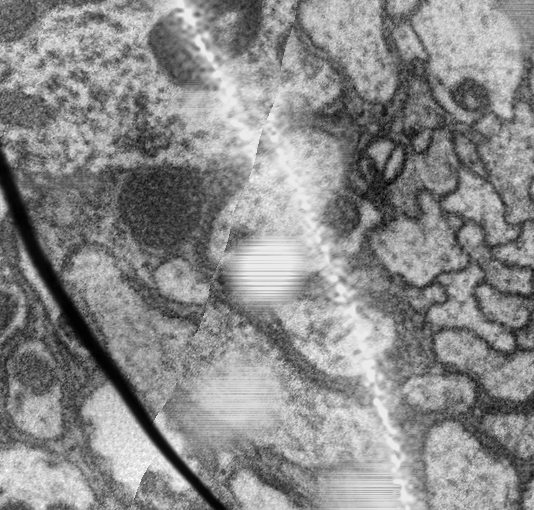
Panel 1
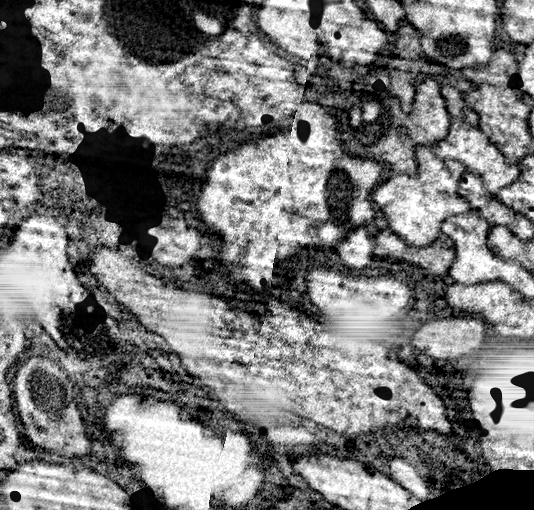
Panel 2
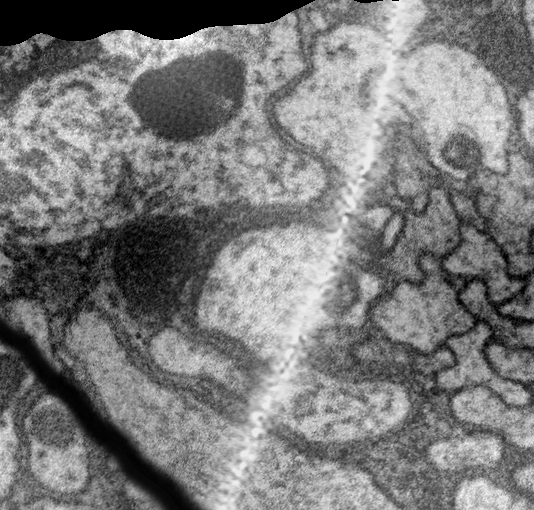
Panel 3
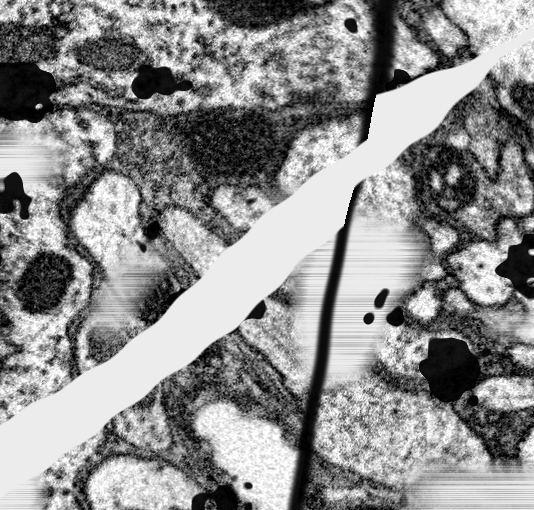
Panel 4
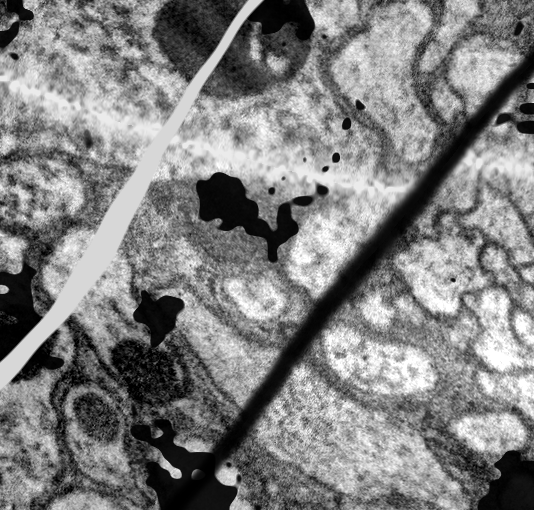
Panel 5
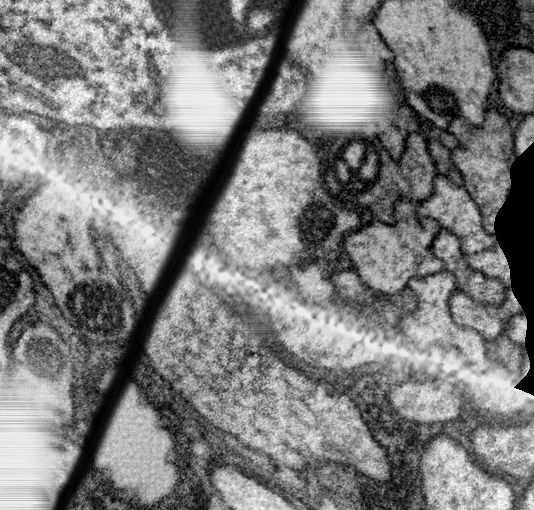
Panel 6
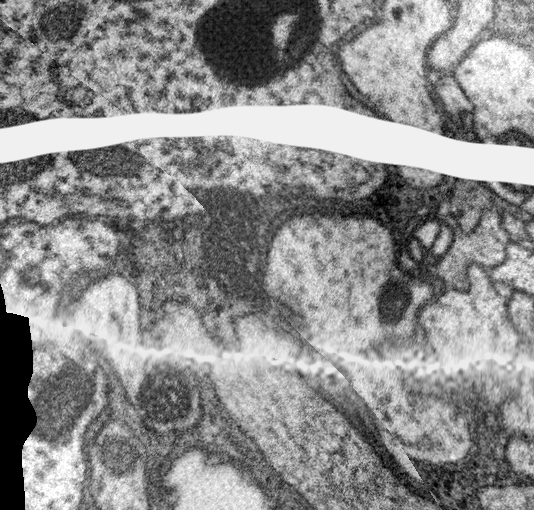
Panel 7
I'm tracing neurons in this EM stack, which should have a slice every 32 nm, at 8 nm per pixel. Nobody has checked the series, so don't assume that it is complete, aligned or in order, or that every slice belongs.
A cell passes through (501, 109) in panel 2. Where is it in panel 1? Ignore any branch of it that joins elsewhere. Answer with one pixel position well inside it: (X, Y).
(512, 152)

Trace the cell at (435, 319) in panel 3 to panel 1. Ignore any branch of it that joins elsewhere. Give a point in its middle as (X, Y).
(418, 250)

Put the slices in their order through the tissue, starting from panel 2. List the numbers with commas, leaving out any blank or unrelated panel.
2, 4, 5, 6, 7, 1, 3

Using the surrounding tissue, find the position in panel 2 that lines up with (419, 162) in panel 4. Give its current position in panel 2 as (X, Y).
(341, 106)

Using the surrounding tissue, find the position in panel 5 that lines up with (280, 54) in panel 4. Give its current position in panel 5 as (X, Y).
(249, 133)

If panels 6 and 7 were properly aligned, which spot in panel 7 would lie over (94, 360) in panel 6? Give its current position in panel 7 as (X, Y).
(167, 452)

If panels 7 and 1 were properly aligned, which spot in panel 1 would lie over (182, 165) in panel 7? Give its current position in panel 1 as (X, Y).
(126, 146)

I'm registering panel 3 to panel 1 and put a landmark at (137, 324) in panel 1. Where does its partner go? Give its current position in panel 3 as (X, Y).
(135, 397)

